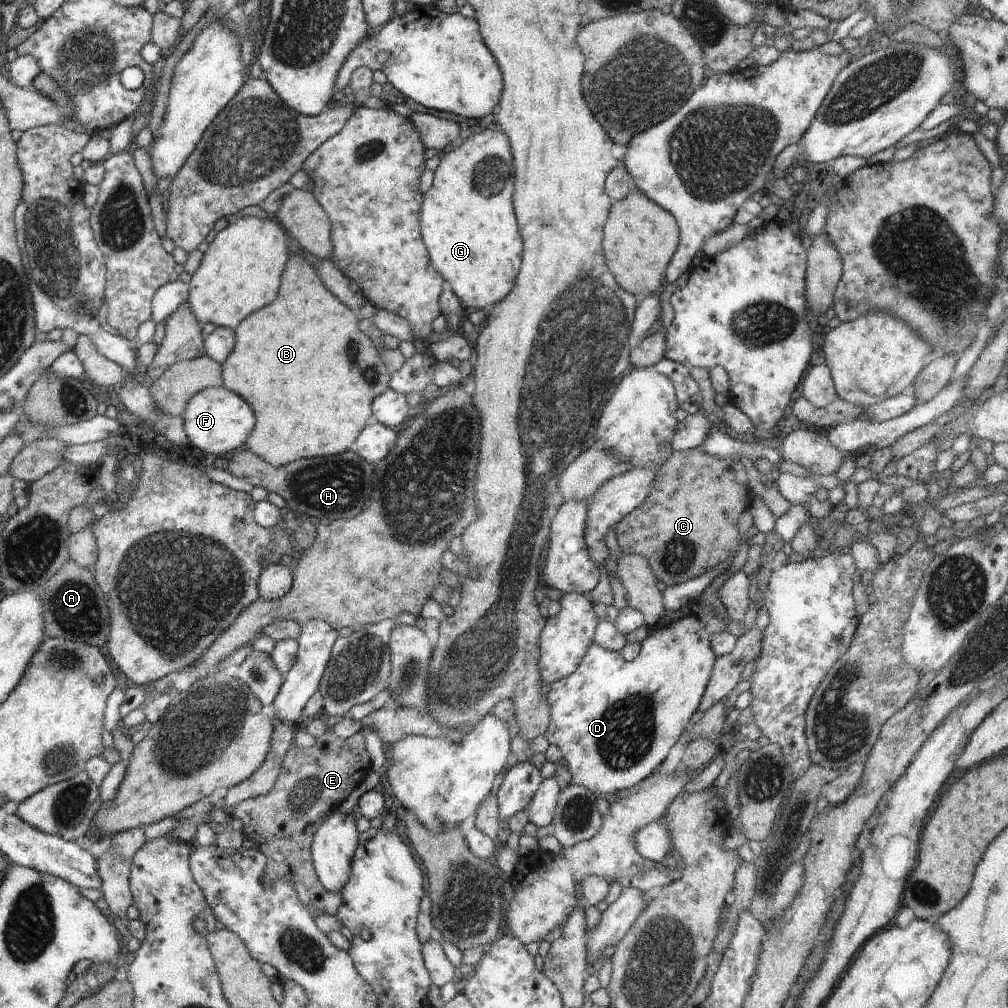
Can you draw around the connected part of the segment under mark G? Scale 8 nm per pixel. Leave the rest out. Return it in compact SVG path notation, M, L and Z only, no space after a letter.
M494 130L466 132L464 142L454 150L449 148L440 153L440 158L434 183L423 196L420 208L420 230L430 262L465 308L482 309L496 305L514 287L523 254L523 241L512 206L514 164L508 138Z

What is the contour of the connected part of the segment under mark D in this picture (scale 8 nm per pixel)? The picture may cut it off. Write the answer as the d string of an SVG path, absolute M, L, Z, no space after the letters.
M700 595L677 612L665 612L663 622L641 642L640 655L634 661L623 661L620 651L604 650L593 643L571 676L549 685L546 694L550 704L550 724L544 737L560 750L572 775L571 785L586 788L596 796L614 799L655 772L686 727L691 725L690 718L700 707L717 660L710 646L712 636L728 632L730 622L728 610L724 617L717 616L712 604L702 600Z

